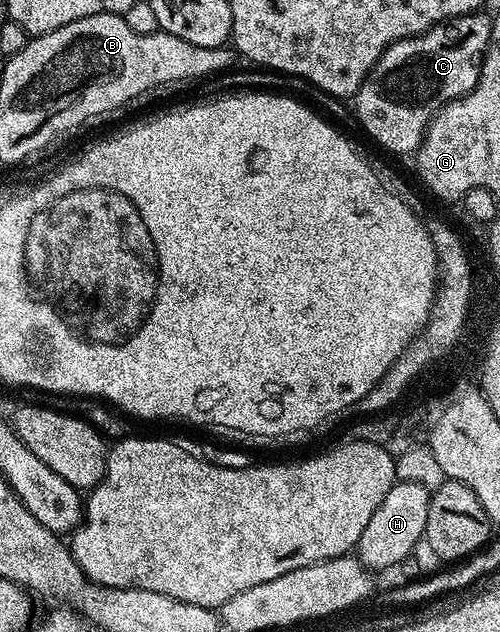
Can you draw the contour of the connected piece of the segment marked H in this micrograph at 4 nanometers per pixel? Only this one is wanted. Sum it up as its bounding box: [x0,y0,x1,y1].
[357,480,432,570]

